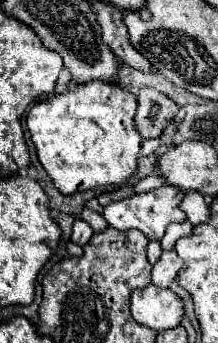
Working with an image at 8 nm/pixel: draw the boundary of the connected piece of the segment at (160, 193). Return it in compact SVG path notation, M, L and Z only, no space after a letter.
M162 186L158 190L150 190L144 194L134 194L126 200L120 202L112 202L104 208L104 218L106 222L116 228L116 230L132 230L138 228L140 232L144 232L150 240L160 240L164 236L164 230L168 224L172 222L184 222L186 214L180 210L180 202L184 198L184 192L174 188L174 186Z

